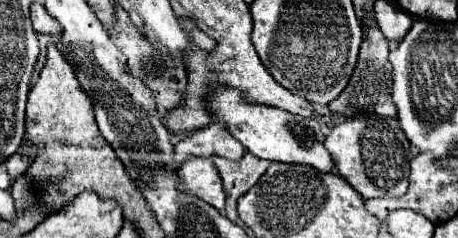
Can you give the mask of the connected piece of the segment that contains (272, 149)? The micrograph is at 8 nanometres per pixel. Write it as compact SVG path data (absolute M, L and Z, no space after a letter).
M216 87L208 97L208 109L214 121L224 123L228 131L256 157L280 163L296 163L316 167L320 173L330 173L336 165L324 147L324 137L316 119L292 115L270 105L248 105L244 95L232 87Z

